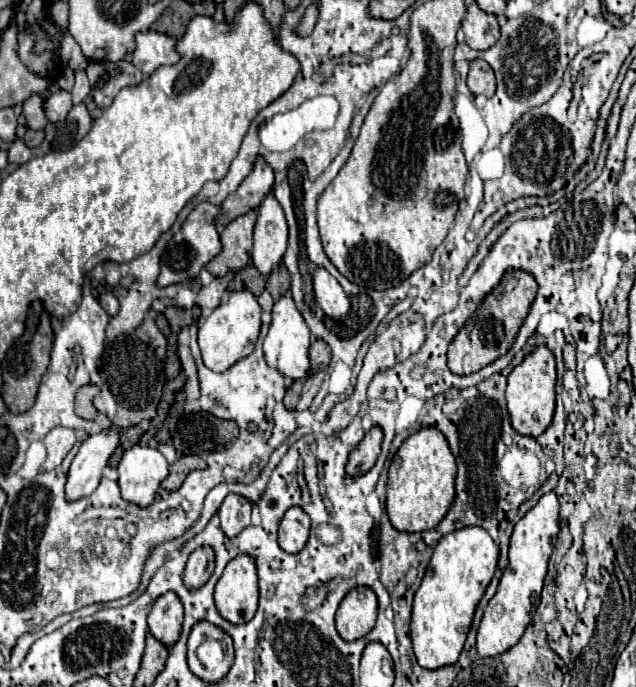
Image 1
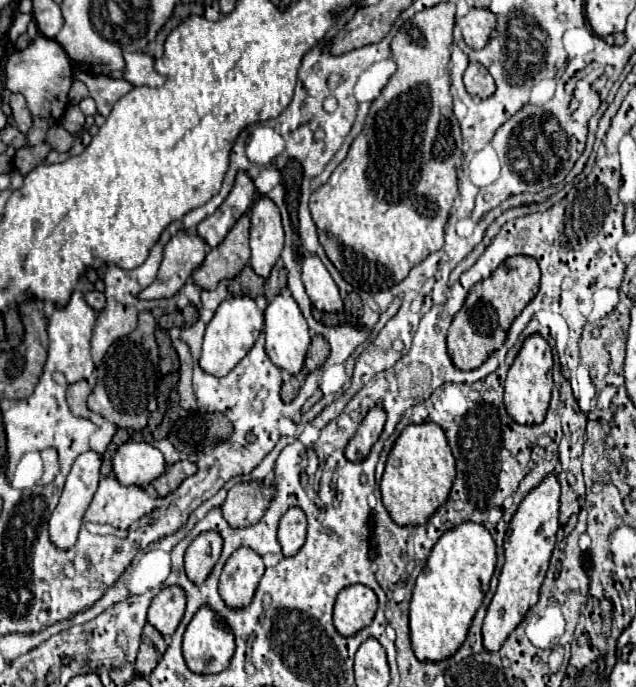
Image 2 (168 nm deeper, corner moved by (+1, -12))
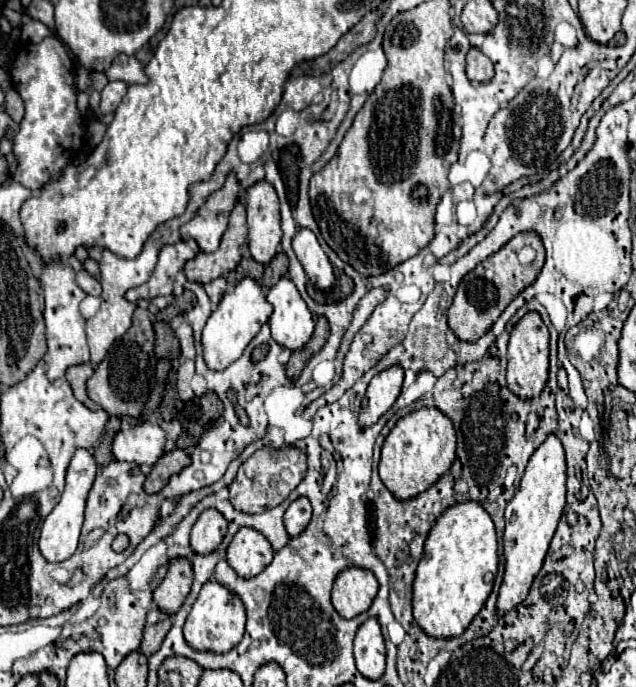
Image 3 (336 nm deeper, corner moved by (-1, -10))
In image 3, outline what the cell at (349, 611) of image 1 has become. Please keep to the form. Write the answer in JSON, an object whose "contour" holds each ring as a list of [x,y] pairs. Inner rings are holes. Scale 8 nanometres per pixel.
{"contour":[[[349,568],[337,576],[337,582],[333,584],[331,592],[331,602],[341,618],[351,620],[361,612],[369,610],[373,598],[377,596],[377,588],[379,582],[375,580],[373,572]]]}

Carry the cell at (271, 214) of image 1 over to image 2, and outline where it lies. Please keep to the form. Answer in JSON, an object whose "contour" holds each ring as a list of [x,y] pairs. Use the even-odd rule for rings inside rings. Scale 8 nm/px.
{"contour":[[[267,196],[253,202],[251,208],[251,268],[267,278],[283,250],[283,226],[279,208]]]}

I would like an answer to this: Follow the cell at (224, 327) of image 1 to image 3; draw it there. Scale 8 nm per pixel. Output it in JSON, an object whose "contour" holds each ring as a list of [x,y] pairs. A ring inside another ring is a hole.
{"contour":[[[243,278],[231,292],[225,292],[223,300],[213,310],[213,314],[209,316],[203,328],[205,364],[211,370],[225,370],[229,364],[233,364],[243,354],[247,344],[257,336],[261,326],[269,320],[271,312],[273,312],[273,306],[265,300],[261,286],[251,278]]]}

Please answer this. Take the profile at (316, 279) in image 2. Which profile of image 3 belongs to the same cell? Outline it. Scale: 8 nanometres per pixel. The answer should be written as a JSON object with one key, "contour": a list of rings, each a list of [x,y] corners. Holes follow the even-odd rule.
{"contour":[[[305,228],[299,230],[293,238],[293,250],[311,284],[315,284],[317,290],[331,290],[335,284],[335,272],[315,234]]]}

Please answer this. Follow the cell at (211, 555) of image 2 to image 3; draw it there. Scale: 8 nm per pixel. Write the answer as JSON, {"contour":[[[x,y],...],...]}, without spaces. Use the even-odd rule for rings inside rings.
{"contour":[[[205,510],[191,530],[191,548],[195,554],[207,556],[215,552],[227,532],[227,520],[217,510]]]}

